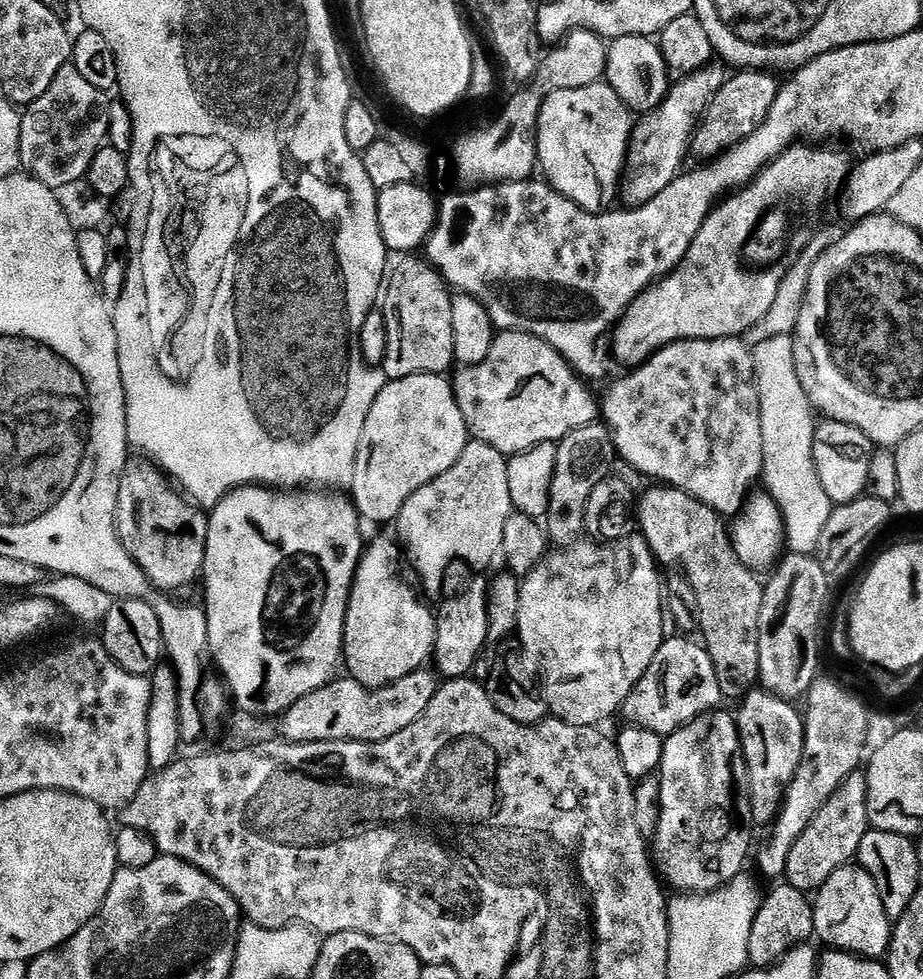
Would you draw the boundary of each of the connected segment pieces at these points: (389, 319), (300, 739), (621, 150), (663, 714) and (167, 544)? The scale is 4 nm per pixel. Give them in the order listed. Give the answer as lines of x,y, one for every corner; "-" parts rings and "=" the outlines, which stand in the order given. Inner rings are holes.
404,258
400,265
393,267
390,272
390,279
386,284
388,297
383,297
382,311
385,316
386,330
389,334
389,348
385,356
384,364
390,368
391,375
396,378
410,378
412,374
434,374
435,376
447,373
448,367
456,360
456,350
454,346
454,310
452,309
453,293
450,285
444,277
429,263
427,259
412,260
416,258
-
414,282
420,284
422,301
419,302
416,294
=
421,670
406,674
398,682
388,684
385,688
367,688
351,678
334,678
326,686
298,698
279,717
279,735
290,744
314,744
346,742
382,742
406,730
426,714
430,702
438,687
438,680
=
605,82
591,84
590,86
582,86
581,88
560,88
557,92
551,92
551,94
545,98
541,112
538,114
537,156
539,158
539,171
544,171
545,174
548,175
544,175
547,183
564,195
567,200
573,200
578,206
587,211
603,214
615,205
612,203
617,203
618,189
620,187
620,181
624,171
624,159
628,157
628,140
632,137
633,127
633,113
624,107
622,99
618,98
618,95
614,92
611,86
=
665,642
658,654
654,654
654,662
650,662
646,674
642,674
638,686
634,686
626,698
622,716
628,719
629,725
667,738
696,716
719,709
720,691
722,685
714,670
714,662
703,643
680,644
671,648
671,643
=
148,458
139,459
129,459
128,465
124,468
124,477
120,480
120,507
116,517
116,533
119,534
120,541
124,543
125,550
148,572
151,583
157,589
172,594
175,588
180,588
183,584
190,583
195,576
197,579
204,571
204,555
206,554
206,542
208,541
208,516
203,507
197,506
179,487
174,486
173,481
165,475
158,463

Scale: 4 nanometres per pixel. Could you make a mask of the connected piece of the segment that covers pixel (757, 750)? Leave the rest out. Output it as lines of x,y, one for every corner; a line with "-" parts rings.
752,690
736,716
736,727
740,730
740,745
744,751
744,761
748,767
748,789
752,814
768,814
760,806
772,806
774,800
774,780
776,784
788,778
793,783
804,757
804,718
795,703
779,700
771,692

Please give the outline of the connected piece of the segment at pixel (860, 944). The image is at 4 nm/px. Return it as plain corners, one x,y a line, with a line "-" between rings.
855,863
834,870
814,893
814,936
829,949
855,952
865,958
880,958
892,940
893,921
888,919
878,886
866,869

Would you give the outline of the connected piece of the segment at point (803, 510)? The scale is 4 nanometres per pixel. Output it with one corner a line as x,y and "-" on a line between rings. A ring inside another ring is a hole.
791,335
768,336
752,348
762,418
762,484
768,487
765,488
767,493
774,497
784,518
787,547
797,556
812,556
826,522
830,522
834,505
814,466
814,434
818,416
806,390
802,390
802,382
798,382
792,342

